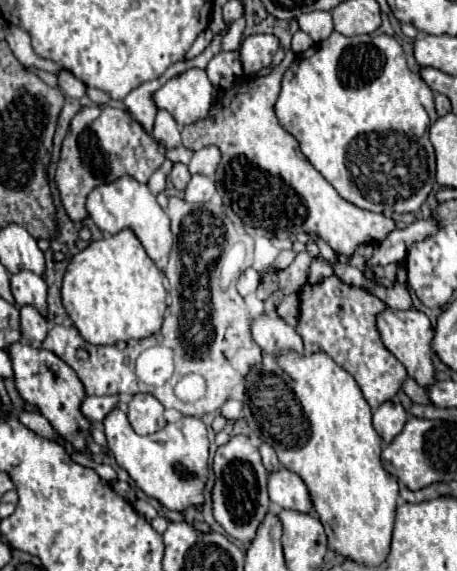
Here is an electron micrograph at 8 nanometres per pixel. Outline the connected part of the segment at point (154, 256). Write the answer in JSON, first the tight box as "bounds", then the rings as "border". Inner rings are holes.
{"bounds":[86,177,174,261],"border":[[[122,177],[120,181],[114,181],[112,185],[100,185],[100,189],[94,189],[88,195],[86,209],[100,231],[116,235],[122,229],[130,229],[140,239],[140,243],[144,245],[144,249],[152,261],[168,259],[172,245],[174,245],[174,237],[170,231],[170,219],[162,211],[156,197],[150,193],[150,189],[144,183],[132,181],[132,177]]]}

